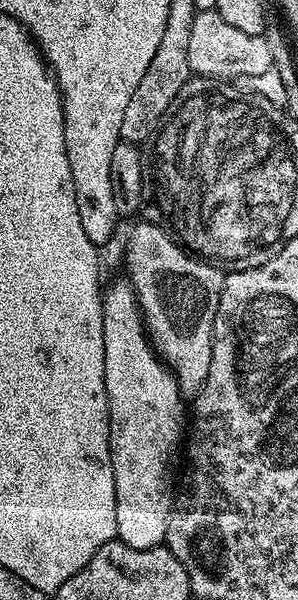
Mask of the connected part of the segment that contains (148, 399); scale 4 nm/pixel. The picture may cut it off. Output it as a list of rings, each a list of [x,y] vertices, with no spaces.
[[[126,279],[119,280],[116,284],[106,285],[103,292],[103,337],[105,338],[105,394],[107,395],[107,409],[109,410],[109,450],[111,451],[111,465],[113,466],[113,490],[117,502],[117,530],[115,535],[121,542],[133,546],[137,550],[146,548],[158,548],[167,539],[167,527],[169,526],[169,514],[171,506],[175,503],[177,495],[177,468],[175,463],[180,463],[181,449],[185,444],[185,429],[189,424],[188,413],[183,413],[185,397],[179,391],[179,383],[167,365],[155,354],[151,347],[151,341],[147,339],[147,329],[143,326],[143,312],[139,309],[139,303],[135,297],[135,291],[131,289]]]

